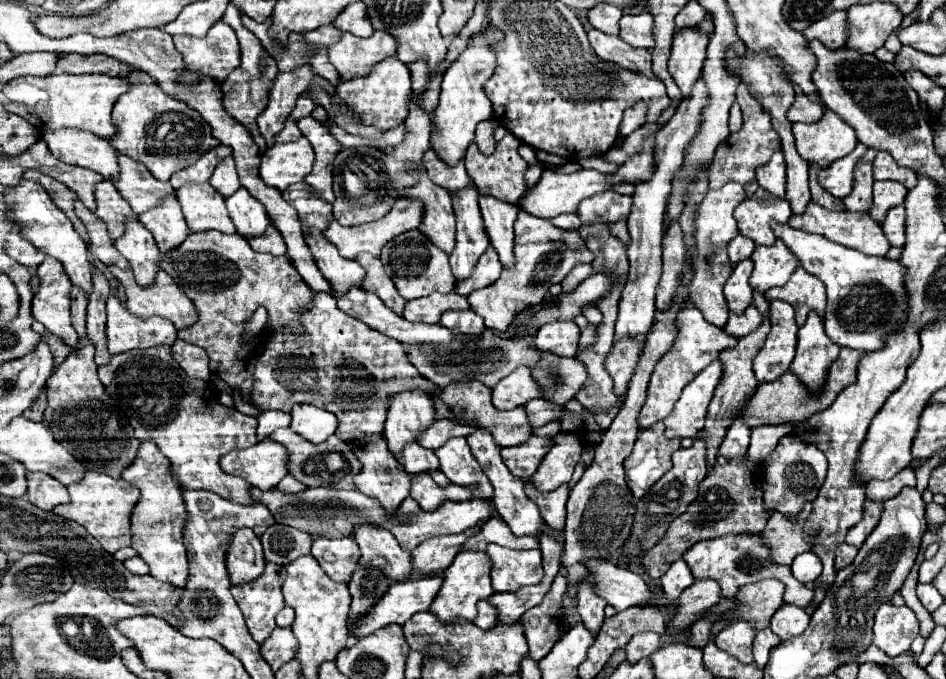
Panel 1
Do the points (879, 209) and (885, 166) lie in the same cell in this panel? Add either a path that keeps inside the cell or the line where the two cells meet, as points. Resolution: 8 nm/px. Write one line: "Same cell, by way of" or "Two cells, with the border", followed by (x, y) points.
Two cells, with the border (874, 181), (894, 180), (898, 183), (904, 184), (908, 189)

